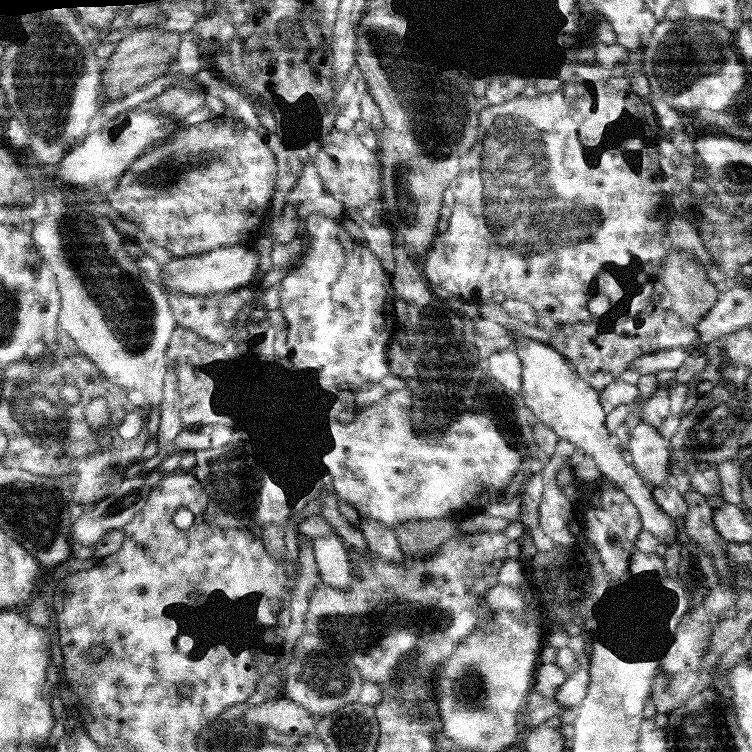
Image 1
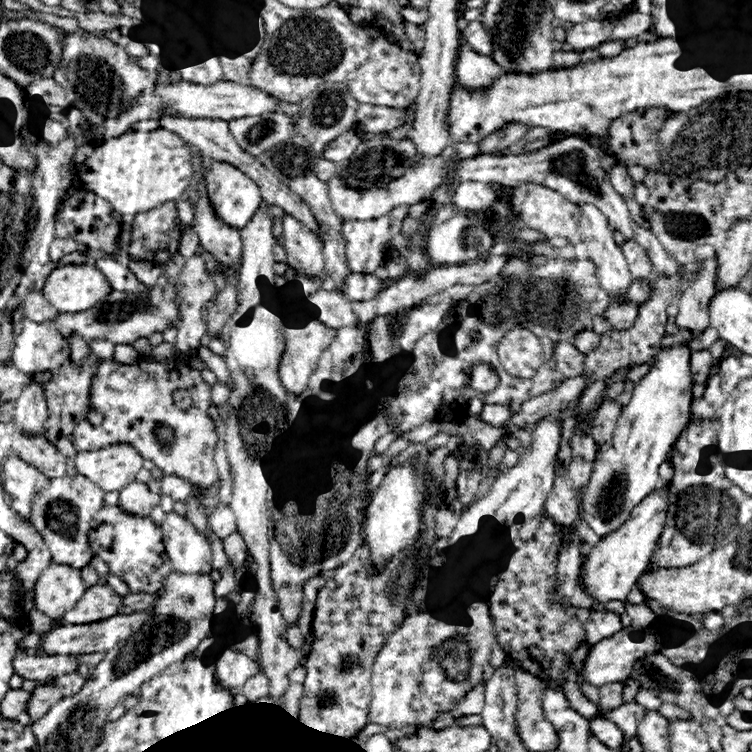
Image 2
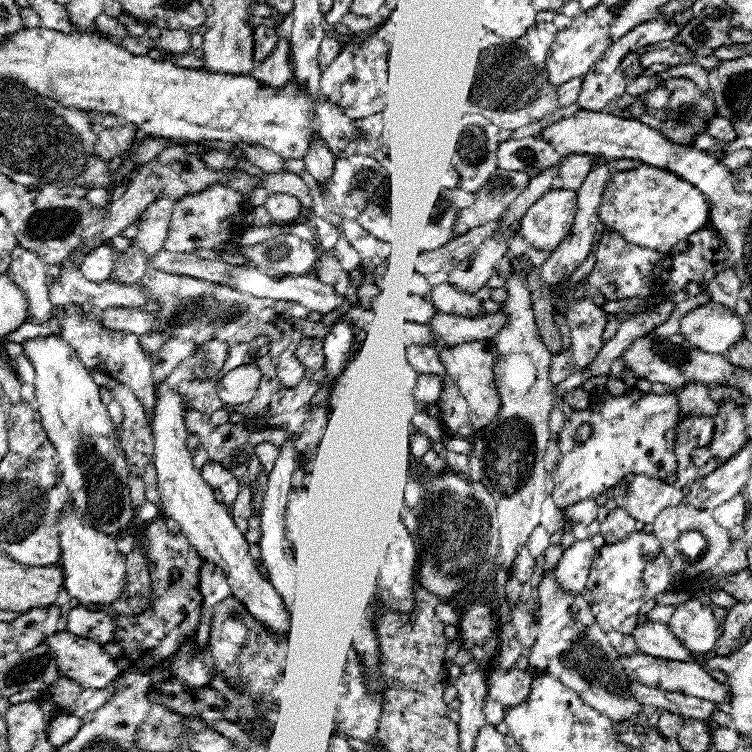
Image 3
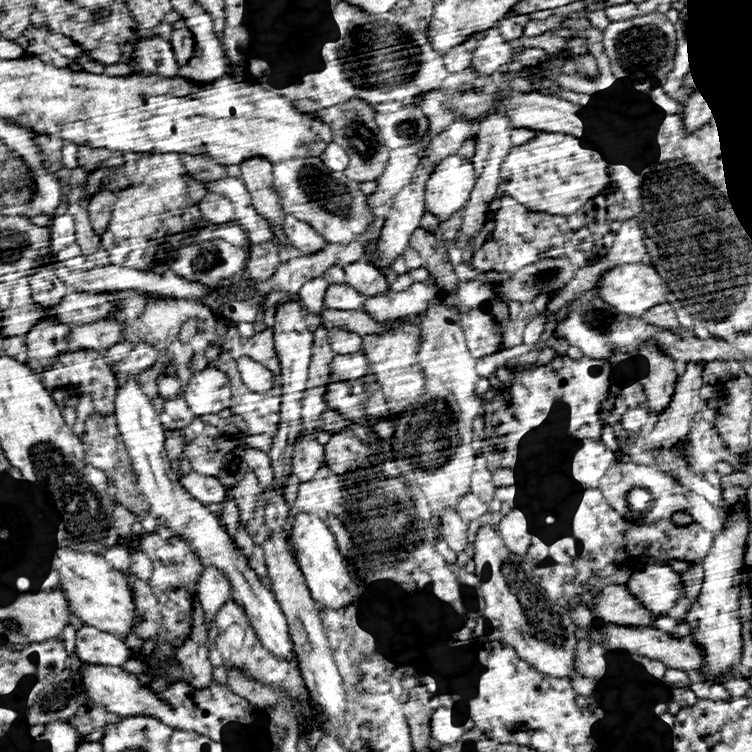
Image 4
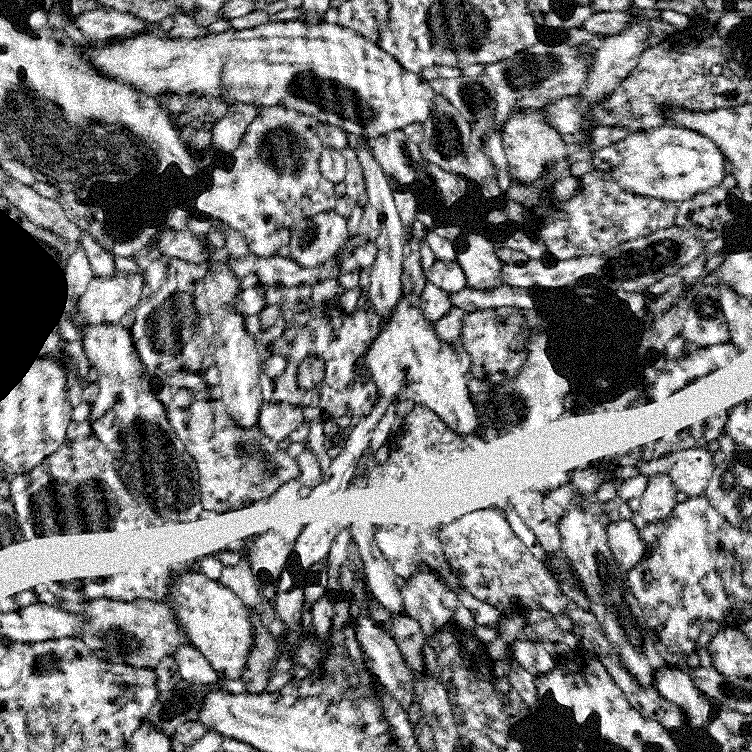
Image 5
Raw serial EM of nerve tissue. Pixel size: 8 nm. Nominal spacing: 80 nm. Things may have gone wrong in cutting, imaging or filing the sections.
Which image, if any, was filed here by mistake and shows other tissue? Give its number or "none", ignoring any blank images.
1

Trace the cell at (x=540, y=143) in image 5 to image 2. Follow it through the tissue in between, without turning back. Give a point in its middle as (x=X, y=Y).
(x=235, y=198)

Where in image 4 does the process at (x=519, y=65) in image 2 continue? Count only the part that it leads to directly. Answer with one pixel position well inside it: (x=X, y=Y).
(x=148, y=4)

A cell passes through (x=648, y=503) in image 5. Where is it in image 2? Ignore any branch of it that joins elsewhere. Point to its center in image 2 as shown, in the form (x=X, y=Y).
(x=136, y=499)

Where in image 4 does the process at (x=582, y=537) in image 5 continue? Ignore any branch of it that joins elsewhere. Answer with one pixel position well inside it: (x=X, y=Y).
(x=517, y=611)

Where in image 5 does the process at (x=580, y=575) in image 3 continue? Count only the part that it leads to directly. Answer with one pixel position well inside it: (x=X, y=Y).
(x=625, y=541)

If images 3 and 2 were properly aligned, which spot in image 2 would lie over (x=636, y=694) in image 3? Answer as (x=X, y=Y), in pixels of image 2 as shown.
(x=111, y=660)

